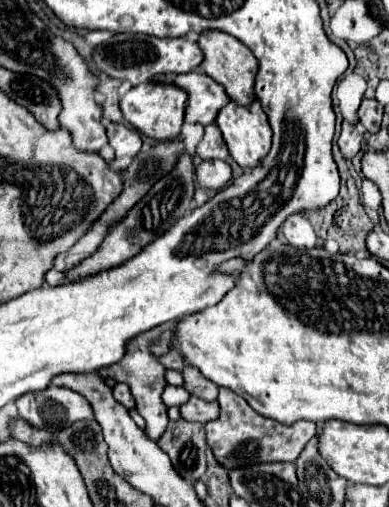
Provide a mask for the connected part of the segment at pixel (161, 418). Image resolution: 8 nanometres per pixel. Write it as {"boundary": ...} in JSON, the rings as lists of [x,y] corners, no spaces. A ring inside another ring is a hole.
{"boundary":[[[157,326],[149,332],[143,332],[143,334],[137,334],[135,338],[131,338],[131,342],[127,342],[125,346],[125,354],[119,362],[107,366],[107,368],[101,368],[97,374],[101,378],[113,378],[115,382],[125,382],[129,388],[131,388],[131,396],[135,398],[135,404],[137,404],[137,412],[145,418],[147,422],[147,436],[157,442],[159,436],[163,436],[165,428],[167,428],[167,406],[161,402],[161,392],[163,388],[167,386],[165,382],[165,368],[157,362],[155,356],[149,354],[149,344],[153,338],[157,338],[161,332],[165,330],[165,326]]]}

